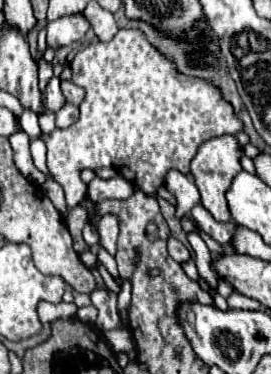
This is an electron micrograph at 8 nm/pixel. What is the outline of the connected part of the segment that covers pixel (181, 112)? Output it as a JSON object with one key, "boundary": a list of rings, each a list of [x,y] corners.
{"boundary":[[[119,29],[109,43],[91,43],[73,57],[73,83],[87,91],[81,103],[81,117],[67,129],[55,129],[49,137],[41,135],[47,145],[47,167],[51,177],[65,189],[67,209],[77,205],[77,193],[83,195],[83,183],[79,179],[81,169],[101,169],[115,167],[119,175],[131,181],[137,189],[145,193],[155,193],[163,185],[163,177],[169,169],[179,169],[189,175],[189,161],[195,157],[197,147],[219,135],[241,131],[241,121],[235,117],[229,103],[221,101],[219,91],[193,77],[185,77],[175,71],[153,45],[145,41],[141,31]]]}

